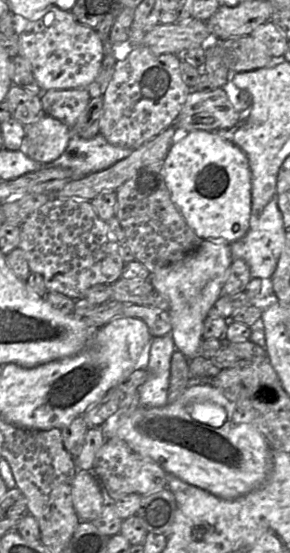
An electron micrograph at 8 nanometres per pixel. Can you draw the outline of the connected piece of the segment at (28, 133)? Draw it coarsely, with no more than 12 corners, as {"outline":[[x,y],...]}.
{"outline":[[43,115],[26,127],[23,150],[50,163],[64,153],[66,124]]}

